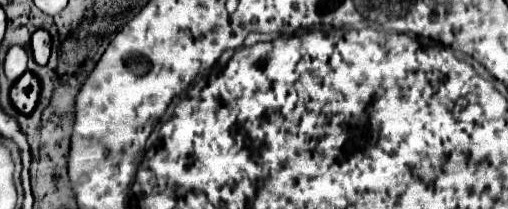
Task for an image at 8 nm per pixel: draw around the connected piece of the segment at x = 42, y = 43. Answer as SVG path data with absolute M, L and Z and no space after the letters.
M39 29L33 33L31 39L31 49L33 49L33 57L39 65L45 65L49 61L49 53L51 53L51 35L45 29Z

